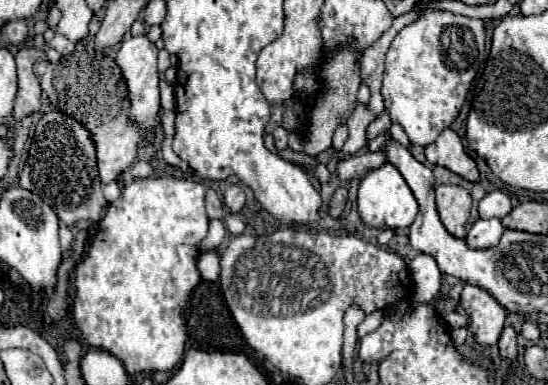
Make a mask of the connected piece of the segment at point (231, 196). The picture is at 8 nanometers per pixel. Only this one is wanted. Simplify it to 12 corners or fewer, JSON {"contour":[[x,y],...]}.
{"contour":[[229,186],[223,204],[233,214],[243,208],[245,194],[241,186]]}

